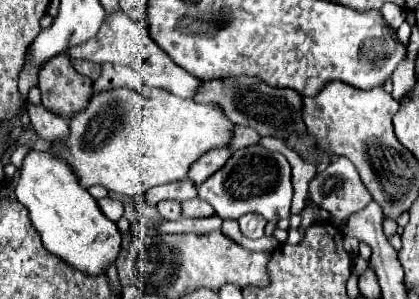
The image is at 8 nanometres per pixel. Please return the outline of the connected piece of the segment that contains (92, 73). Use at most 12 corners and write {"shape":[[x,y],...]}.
{"shape":[[74,61],[74,69],[90,77],[100,77],[102,65],[90,61]]}

